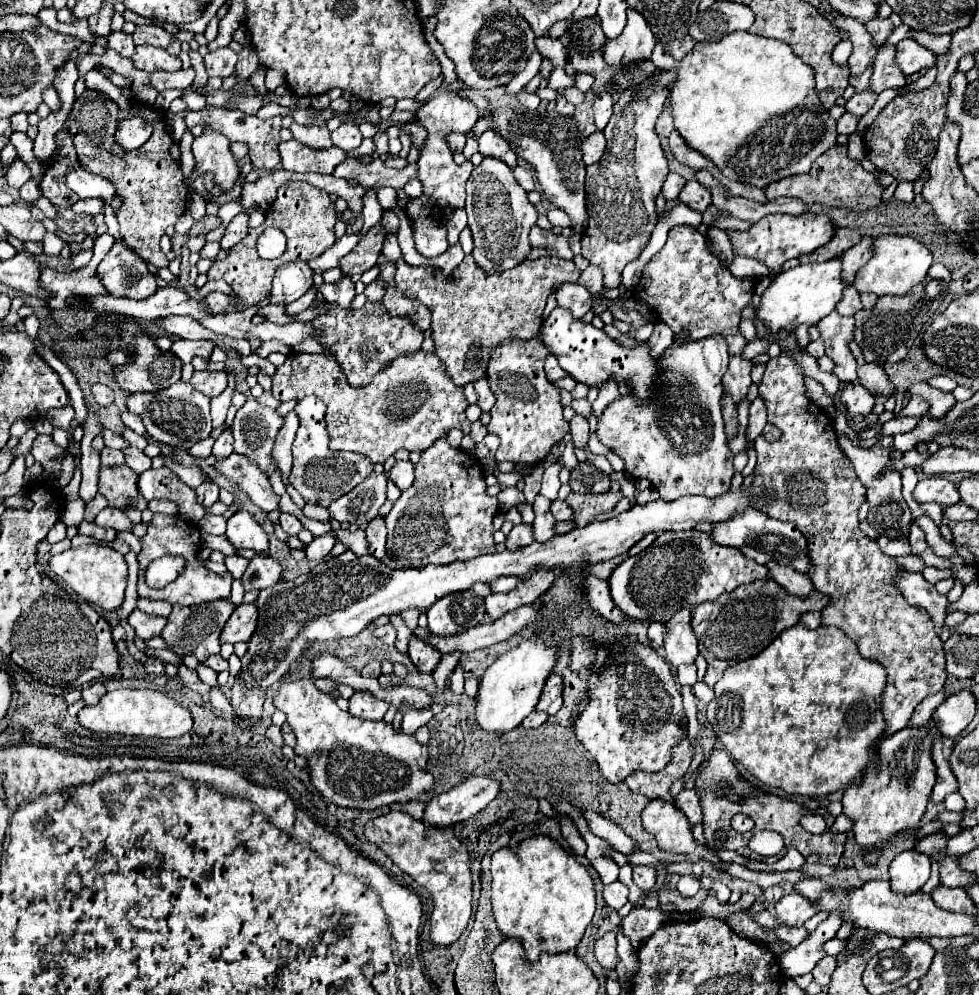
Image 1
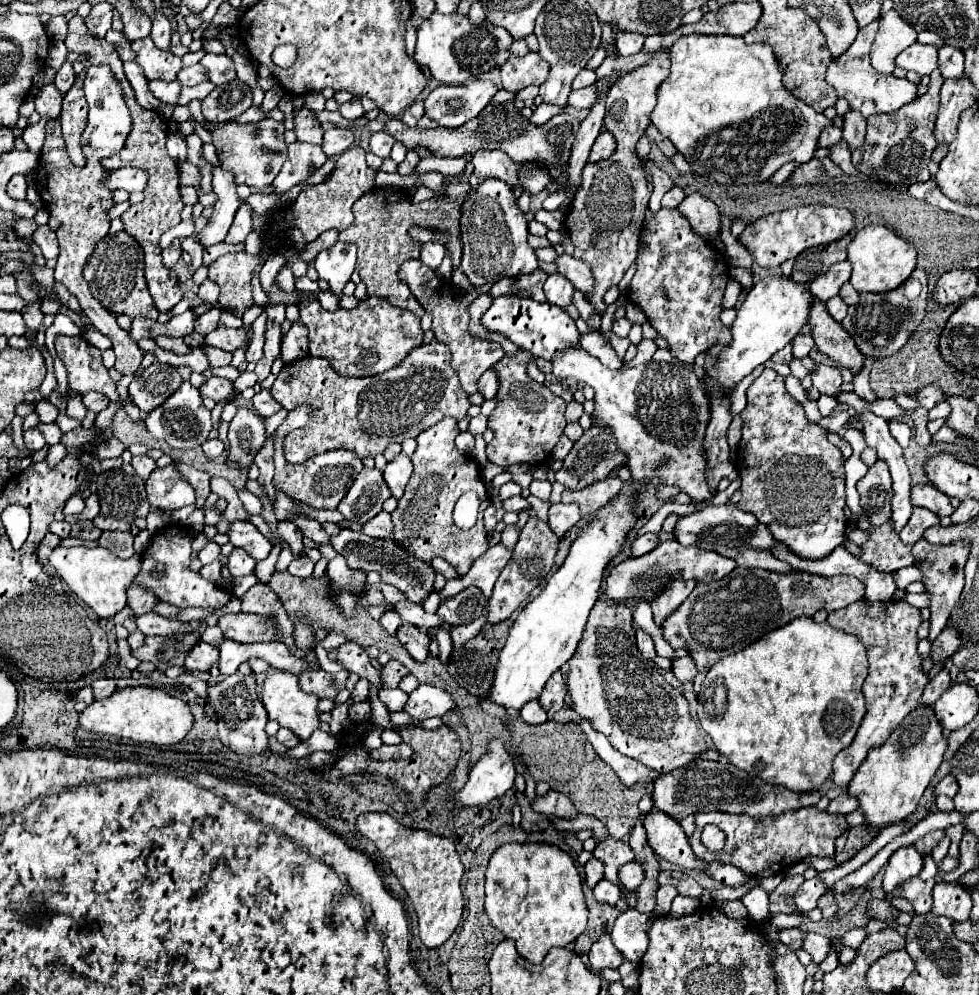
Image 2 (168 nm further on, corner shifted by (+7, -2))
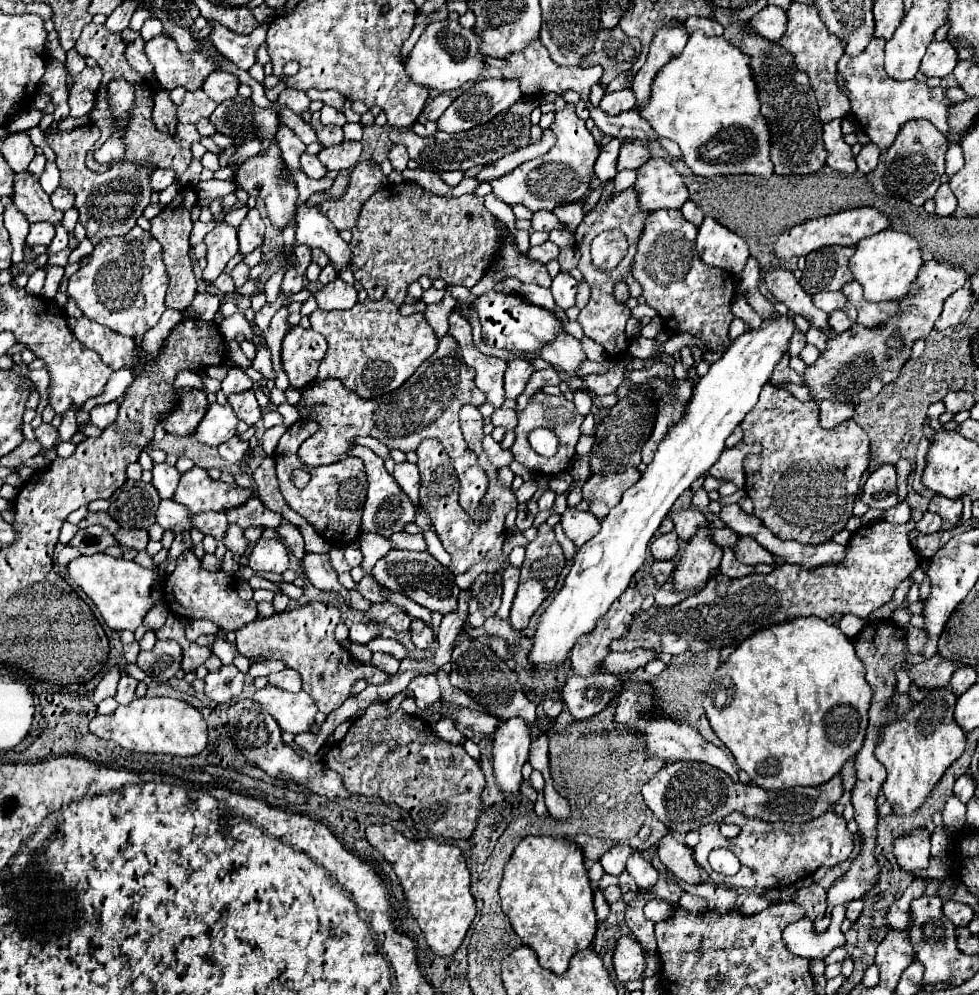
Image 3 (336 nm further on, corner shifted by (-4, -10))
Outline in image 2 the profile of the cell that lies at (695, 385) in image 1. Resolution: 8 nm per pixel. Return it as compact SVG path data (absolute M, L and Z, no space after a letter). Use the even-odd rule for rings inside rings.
M577 347L575 351L567 351L567 355L563 355L563 359L553 359L553 375L559 377L559 379L565 377L565 375L571 375L575 381L583 381L585 385L593 387L593 391L595 391L595 409L593 409L591 421L593 421L595 427L605 427L605 429L609 429L611 435L617 439L617 447L627 455L625 467L631 471L631 477L633 477L635 481L653 481L653 479L655 479L655 481L659 481L659 483L679 487L679 489L681 489L683 493L687 493L693 501L709 501L709 499L711 499L711 489L709 489L709 483L707 483L707 477L705 477L705 473L707 473L707 457L705 457L705 451L703 451L705 429L707 429L707 423L709 423L709 419L711 419L711 403L709 403L709 397L707 397L707 387L705 387L703 379L695 375L695 367L693 367L691 363L683 363L683 361L675 359L669 349L657 349L649 363L639 365L639 367L631 367L631 369L627 369L627 371L621 373L621 371L609 371L607 367L603 367L603 365L599 363L597 357L591 357L585 349Z

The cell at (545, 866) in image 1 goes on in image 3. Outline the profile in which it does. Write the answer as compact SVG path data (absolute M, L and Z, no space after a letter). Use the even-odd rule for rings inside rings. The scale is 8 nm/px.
M548 835L524 837L504 867L504 879L498 891L502 897L502 909L506 909L514 931L528 947L536 951L538 961L544 969L552 973L564 973L570 967L570 959L592 943L598 927L594 911L594 893L590 887L588 871L584 867L584 853L578 843L564 837Z

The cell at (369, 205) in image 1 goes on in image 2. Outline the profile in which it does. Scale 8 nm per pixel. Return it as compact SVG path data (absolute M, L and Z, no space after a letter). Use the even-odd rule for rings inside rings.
M335 243L331 249L321 251L315 259L315 269L319 273L319 279L327 281L329 291L333 295L343 295L345 285L351 279L353 267L357 259L355 243Z

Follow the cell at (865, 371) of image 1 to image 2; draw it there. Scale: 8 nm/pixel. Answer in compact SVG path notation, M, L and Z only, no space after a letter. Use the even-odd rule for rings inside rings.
M819 303L819 307L811 307L809 325L813 327L813 339L821 353L825 353L841 367L849 369L853 375L857 375L863 369L865 357L855 347L853 339L847 335L841 323L831 319L831 315L827 315L827 309L823 307L823 303Z

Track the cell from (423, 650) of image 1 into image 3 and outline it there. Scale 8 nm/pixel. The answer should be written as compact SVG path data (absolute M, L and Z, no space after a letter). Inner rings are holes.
M414 619L412 625L410 625L410 633L412 633L412 641L418 649L430 649L432 643L434 643L434 633L432 629L420 621L420 619Z

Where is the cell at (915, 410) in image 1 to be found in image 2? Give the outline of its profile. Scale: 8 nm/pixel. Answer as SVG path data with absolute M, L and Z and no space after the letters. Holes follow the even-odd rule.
M927 385L927 387L919 389L917 395L915 395L919 405L925 407L925 409L933 409L937 403L943 401L943 397L945 397L945 393L939 387L935 387L935 385Z

